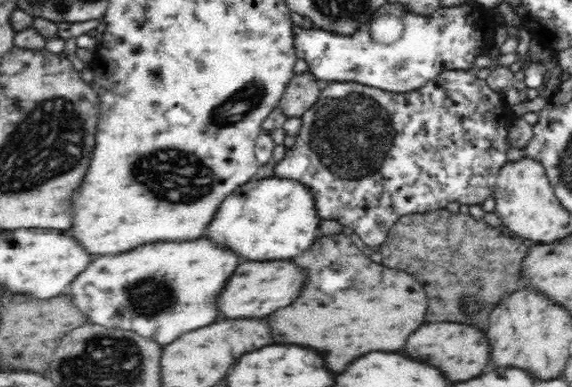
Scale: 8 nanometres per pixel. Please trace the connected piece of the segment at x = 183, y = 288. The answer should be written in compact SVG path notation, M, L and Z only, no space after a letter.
M207 240L193 242L163 242L163 244L145 244L137 250L119 254L119 256L101 256L97 258L71 286L71 296L75 304L89 314L91 322L107 326L107 328L123 328L133 330L145 338L153 338L159 344L171 344L185 332L197 330L201 326L213 324L219 320L215 316L215 292L227 284L227 276L235 272L235 268L243 260L235 260L231 252L219 252L215 244L207 244Z

